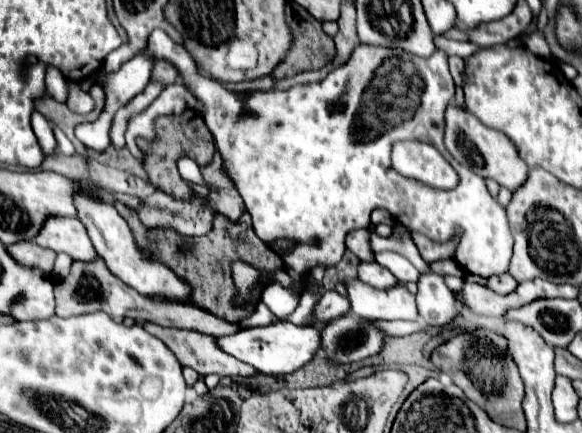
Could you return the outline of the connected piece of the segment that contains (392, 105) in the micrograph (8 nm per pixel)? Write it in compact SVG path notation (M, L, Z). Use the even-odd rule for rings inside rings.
M161 29L151 33L147 51L155 59L171 61L181 71L185 85L203 101L205 123L217 137L223 171L237 187L259 239L265 243L277 239L297 241L293 251L283 255L287 272L282 268L265 277L253 265L231 263L237 289L235 307L257 307L259 297L253 291L261 285L265 287L265 303L275 317L293 313L299 299L283 287L301 295L303 288L297 283L305 281L305 273L315 265L335 265L343 257L345 235L351 229L369 227L373 209L387 209L409 231L419 231L433 241L447 241L455 227L461 227L463 235L455 259L467 263L465 271L485 279L507 271L513 235L505 209L489 195L485 179L461 167L443 145L445 109L455 95L445 51L435 49L431 57L419 57L399 47L359 43L347 63L329 71L319 83L293 85L285 91L251 91L247 97L227 91L219 81L199 77L189 51ZM407 139L415 141L395 143ZM481 261L483 267L475 267Z

